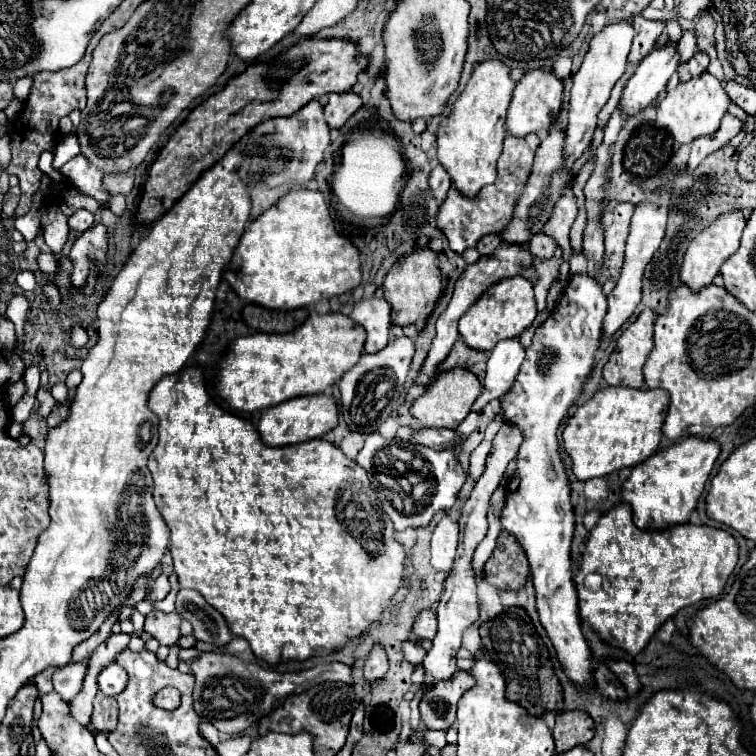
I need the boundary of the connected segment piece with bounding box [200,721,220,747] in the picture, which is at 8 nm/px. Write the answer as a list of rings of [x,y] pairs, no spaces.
[[[202,721],[202,723],[200,723],[200,733],[202,733],[202,737],[208,739],[214,747],[220,743],[220,739],[218,739],[218,729],[214,729],[210,723]]]

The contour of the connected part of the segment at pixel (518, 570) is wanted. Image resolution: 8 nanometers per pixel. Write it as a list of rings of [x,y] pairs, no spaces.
[[[502,531],[496,549],[484,565],[484,581],[498,589],[522,589],[528,581],[530,567],[518,539]]]

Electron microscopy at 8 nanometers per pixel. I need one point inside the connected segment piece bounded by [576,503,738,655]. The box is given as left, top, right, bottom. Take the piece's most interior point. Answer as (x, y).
(648, 575)

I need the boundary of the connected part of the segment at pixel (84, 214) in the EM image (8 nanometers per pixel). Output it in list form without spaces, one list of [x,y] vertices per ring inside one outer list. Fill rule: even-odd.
[[[76,211],[68,219],[68,225],[70,225],[70,229],[74,229],[78,233],[84,233],[84,231],[88,231],[94,225],[94,215],[88,213],[88,211]]]

